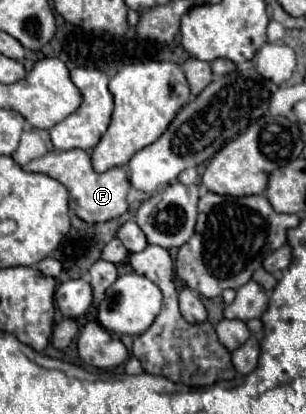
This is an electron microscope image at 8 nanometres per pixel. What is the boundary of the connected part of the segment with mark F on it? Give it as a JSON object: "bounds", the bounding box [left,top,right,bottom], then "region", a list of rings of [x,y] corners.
{"bounds":[22,150,130,224],"region":[[[52,150],[36,160],[30,160],[22,168],[28,172],[46,174],[46,176],[58,180],[60,184],[64,184],[66,190],[70,192],[70,210],[78,218],[82,218],[90,224],[106,222],[106,220],[116,218],[128,210],[128,204],[126,204],[126,194],[130,190],[128,174],[122,168],[110,168],[104,174],[96,174],[92,170],[90,156],[84,150]]]}

